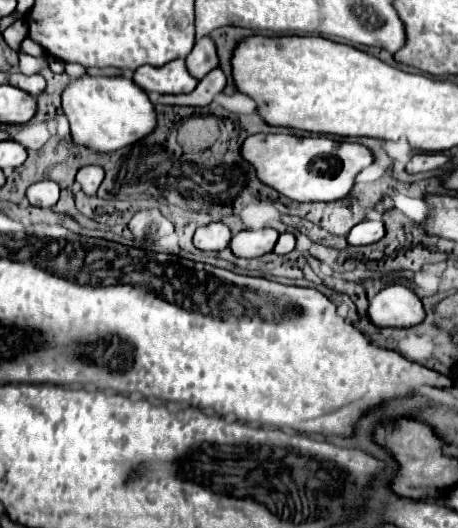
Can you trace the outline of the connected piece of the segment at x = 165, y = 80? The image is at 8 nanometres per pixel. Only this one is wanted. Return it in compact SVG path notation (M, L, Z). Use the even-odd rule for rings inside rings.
M183 59L165 63L163 67L139 67L133 81L145 91L157 93L191 93L197 87L197 79L187 71Z

